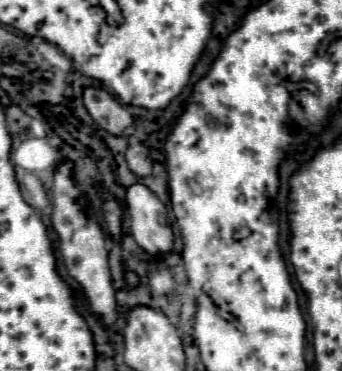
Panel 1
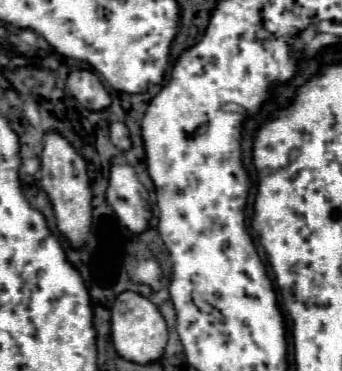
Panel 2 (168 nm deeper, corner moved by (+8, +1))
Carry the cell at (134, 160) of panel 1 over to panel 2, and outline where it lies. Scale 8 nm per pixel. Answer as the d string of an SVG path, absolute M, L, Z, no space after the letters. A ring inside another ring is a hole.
M114 122L110 126L110 140L122 152L132 148L132 142L130 142L130 136L128 136L128 128L124 124L120 124L120 122Z

